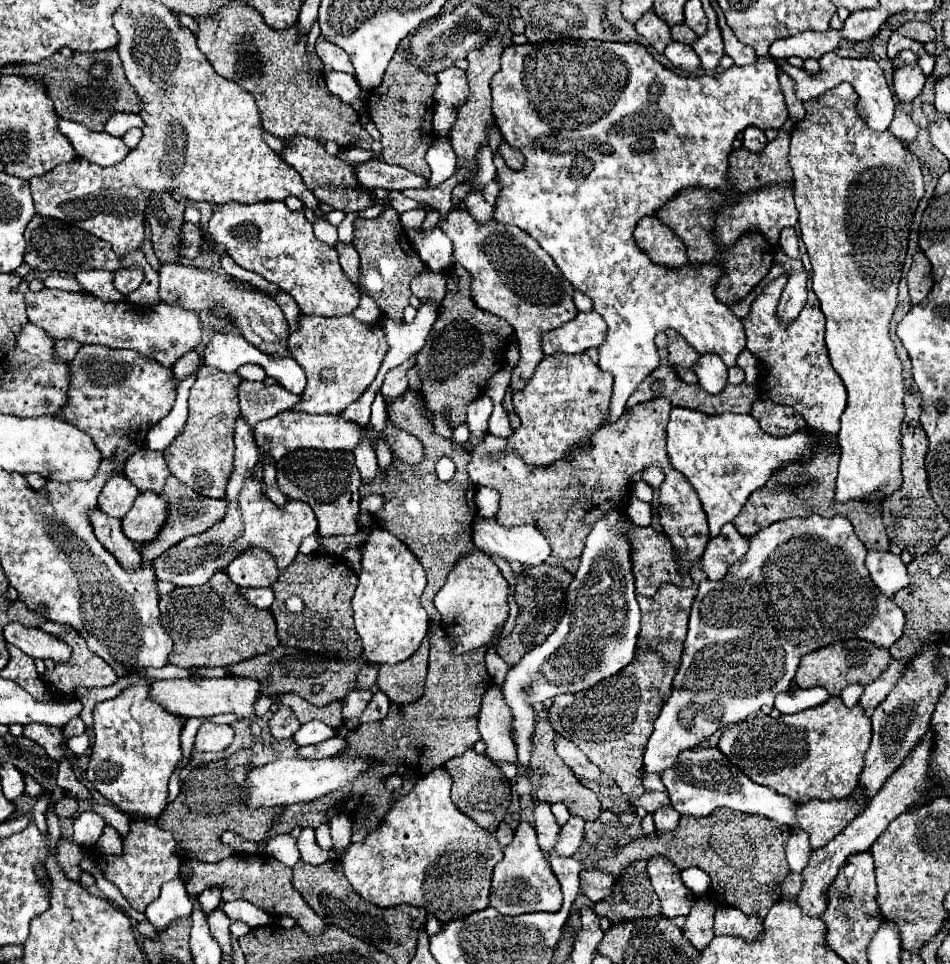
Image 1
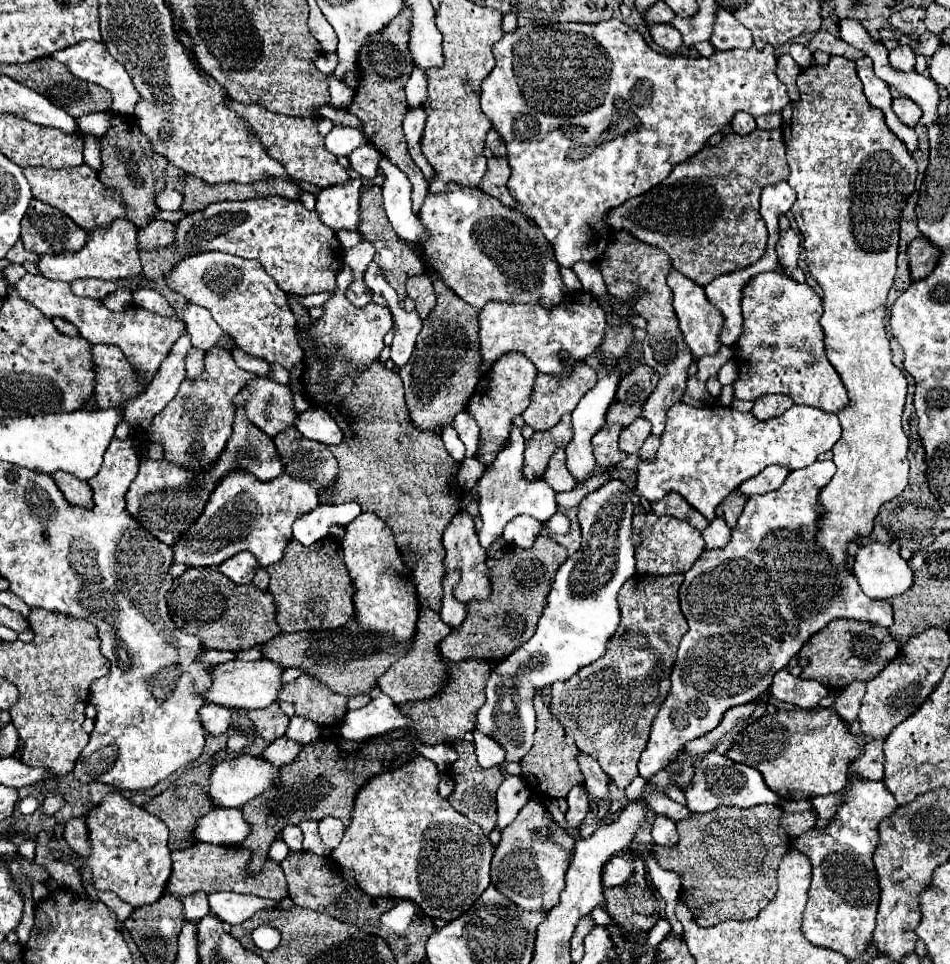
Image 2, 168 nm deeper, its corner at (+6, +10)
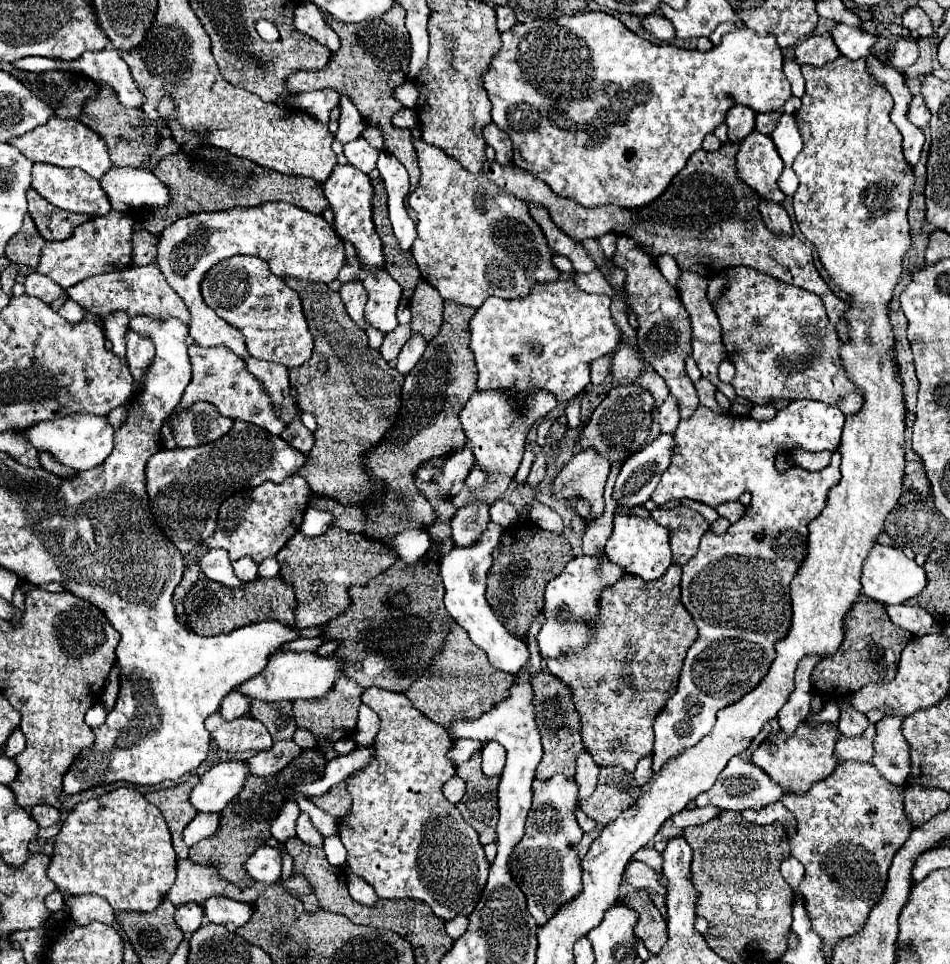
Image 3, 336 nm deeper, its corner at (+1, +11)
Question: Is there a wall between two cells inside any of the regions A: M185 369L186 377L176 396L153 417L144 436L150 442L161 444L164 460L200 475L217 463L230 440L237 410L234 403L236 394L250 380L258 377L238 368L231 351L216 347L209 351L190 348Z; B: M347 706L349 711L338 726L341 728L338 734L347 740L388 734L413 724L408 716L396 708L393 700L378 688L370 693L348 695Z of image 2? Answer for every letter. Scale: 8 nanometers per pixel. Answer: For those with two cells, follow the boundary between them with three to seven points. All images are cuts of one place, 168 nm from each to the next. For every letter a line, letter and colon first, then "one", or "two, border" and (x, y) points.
A: two, border (205, 351), (203, 367), (200, 373), (193, 378), (185, 377)
B: two, border (370, 693), (370, 699), (364, 705), (349, 710)

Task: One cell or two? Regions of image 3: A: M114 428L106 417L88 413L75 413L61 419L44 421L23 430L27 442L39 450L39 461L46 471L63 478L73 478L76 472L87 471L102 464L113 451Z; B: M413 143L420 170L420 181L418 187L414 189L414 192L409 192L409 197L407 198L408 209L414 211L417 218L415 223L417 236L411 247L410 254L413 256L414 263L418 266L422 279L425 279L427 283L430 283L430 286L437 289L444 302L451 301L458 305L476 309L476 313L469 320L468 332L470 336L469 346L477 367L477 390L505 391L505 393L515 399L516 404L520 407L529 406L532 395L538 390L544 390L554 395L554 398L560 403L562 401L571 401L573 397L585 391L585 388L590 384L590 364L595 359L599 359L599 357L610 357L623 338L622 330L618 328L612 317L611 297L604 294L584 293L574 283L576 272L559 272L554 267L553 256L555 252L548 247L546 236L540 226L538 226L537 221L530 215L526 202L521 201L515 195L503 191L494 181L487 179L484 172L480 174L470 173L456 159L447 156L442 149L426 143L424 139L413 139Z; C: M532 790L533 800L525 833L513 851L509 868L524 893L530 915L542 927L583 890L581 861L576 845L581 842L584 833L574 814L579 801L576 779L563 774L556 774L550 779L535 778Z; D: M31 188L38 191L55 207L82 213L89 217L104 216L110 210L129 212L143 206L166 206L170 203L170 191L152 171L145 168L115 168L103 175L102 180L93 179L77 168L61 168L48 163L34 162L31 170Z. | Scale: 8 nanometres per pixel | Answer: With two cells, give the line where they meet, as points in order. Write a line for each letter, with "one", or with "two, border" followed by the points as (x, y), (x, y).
A: two, border (39, 450), (46, 450), (75, 472)
B: two, border (559, 272), (554, 280), (537, 282), (523, 296), (501, 298), (491, 295), (476, 309)
C: one
D: two, border (100, 180), (101, 189), (105, 193), (111, 209)

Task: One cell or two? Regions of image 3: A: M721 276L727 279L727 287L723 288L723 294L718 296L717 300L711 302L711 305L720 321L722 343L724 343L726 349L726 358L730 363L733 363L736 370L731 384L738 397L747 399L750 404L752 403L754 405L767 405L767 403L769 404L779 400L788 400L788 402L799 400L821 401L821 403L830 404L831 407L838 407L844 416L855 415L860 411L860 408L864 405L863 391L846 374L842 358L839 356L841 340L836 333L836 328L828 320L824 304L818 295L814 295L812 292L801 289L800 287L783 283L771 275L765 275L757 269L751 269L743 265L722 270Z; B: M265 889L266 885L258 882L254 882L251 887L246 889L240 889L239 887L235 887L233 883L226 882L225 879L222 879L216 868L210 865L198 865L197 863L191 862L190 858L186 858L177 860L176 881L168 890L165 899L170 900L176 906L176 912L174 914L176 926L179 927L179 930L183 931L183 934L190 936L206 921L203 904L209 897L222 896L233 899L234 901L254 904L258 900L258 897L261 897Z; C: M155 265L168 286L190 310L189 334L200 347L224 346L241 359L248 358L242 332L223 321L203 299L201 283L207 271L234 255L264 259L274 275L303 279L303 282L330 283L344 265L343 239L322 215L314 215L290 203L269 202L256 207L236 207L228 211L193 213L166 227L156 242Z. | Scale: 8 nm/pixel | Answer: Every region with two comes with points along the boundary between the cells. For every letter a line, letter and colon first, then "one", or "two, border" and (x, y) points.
A: one
B: two, border (202, 905), (198, 902), (185, 902), (176, 908)
C: one

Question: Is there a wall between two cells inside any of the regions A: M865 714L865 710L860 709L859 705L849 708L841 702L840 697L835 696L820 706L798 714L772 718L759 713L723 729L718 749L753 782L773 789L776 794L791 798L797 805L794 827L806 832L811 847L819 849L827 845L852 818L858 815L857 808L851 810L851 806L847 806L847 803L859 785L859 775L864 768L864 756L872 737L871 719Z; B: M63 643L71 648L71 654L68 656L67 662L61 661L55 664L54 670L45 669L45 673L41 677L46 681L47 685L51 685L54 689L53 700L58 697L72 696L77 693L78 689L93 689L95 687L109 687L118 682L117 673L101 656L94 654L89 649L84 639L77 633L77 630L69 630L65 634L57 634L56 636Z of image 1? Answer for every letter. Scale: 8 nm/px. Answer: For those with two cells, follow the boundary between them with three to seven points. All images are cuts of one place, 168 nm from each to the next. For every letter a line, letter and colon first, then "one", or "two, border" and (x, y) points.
A: two, border (848, 797), (828, 800), (814, 798), (797, 805)
B: one

